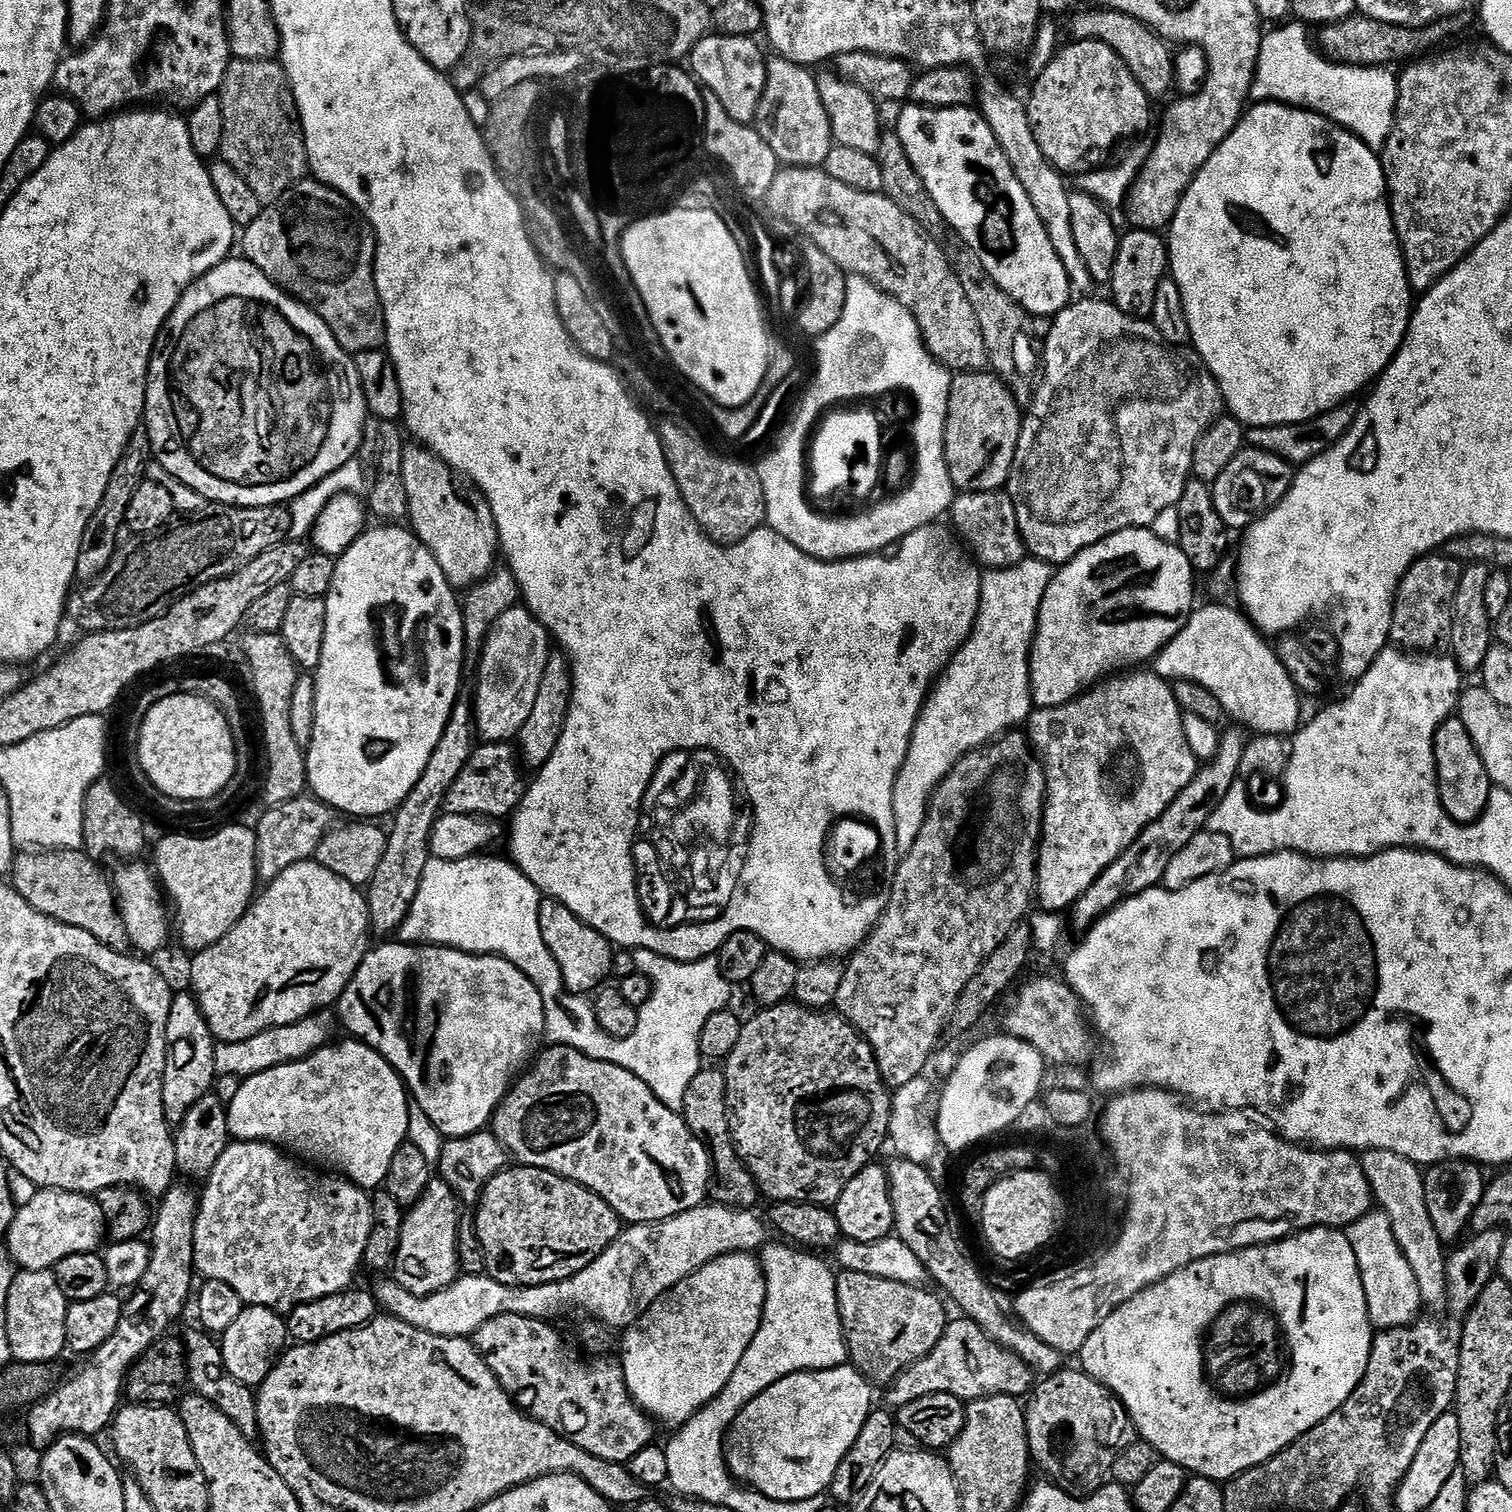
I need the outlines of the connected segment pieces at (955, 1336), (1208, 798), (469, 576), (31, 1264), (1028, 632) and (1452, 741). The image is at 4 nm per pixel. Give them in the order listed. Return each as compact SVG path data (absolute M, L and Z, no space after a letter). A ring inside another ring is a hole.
M967 1318L959 1319L949 1323L938 1346L934 1346L926 1358L914 1362L914 1366L887 1385L886 1404L889 1409L899 1410L902 1406L910 1406L910 1402L918 1402L918 1398L926 1398L929 1394L954 1394L954 1398L971 1402L987 1396L1024 1398L1033 1391L1038 1376L1029 1364L1022 1362L1018 1354L994 1342L994 1338L990 1338L982 1326Z
M1232 726L1220 737L1220 749L1215 757L1207 761L1197 771L1196 777L1178 794L1178 798L1156 819L1138 841L1135 850L1129 850L1117 860L1096 880L1094 886L1074 906L1076 912L1076 928L1080 934L1087 933L1092 925L1097 924L1106 914L1114 911L1119 904L1124 904L1130 898L1141 896L1151 888L1163 885L1170 862L1199 832L1208 827L1208 819L1216 808L1230 794L1232 787L1238 783L1244 767L1244 755L1248 749L1249 733L1243 727Z
M415 446L416 448L409 447L404 453L404 481L406 482L406 494L408 495L408 515L407 517L412 520L410 523L411 531L416 533L417 538L427 546L434 554L434 558L438 562L438 566L442 566L442 570L446 574L446 578L452 584L452 587L457 590L471 590L476 587L477 584L481 584L482 581L491 576L494 569L497 567L496 556L498 560L498 553L501 551L500 535L498 534L498 526L496 525L496 519L494 518L494 510L490 506L490 502L485 498L483 492L471 482L460 482L464 484L456 484L458 481L457 473L452 471L452 467L448 465L442 457L436 455L435 452L429 450L424 446Z
M45 1188L16 1210L8 1231L8 1253L23 1271L52 1270L70 1255L95 1253L106 1240L106 1221L102 1206L91 1195Z
M1026 558L1013 568L993 568L983 573L980 581L980 614L972 628L972 637L960 648L942 677L935 683L930 697L924 702L920 721L916 723L916 730L912 735L909 755L914 795L931 797L963 756L1023 725L1032 715L1032 646L1036 643L1040 608L1053 577L1053 565L1035 558Z
M1449 718L1445 720L1443 726L1436 735L1436 773L1440 783L1440 797L1444 803L1444 808L1450 813L1459 824L1475 824L1488 809L1490 794L1494 787L1488 771L1484 765L1482 754L1474 738L1470 736L1470 730L1458 719Z

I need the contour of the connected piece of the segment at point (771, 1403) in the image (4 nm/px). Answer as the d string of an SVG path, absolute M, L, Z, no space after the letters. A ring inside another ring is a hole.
M841 1366L821 1372L790 1374L774 1386L757 1391L744 1409L735 1413L726 1437L728 1471L739 1483L751 1486L771 1500L793 1504L795 1500L809 1500L824 1496L831 1489L839 1464L846 1458L855 1440L862 1433L863 1424L874 1411L873 1385L857 1368Z

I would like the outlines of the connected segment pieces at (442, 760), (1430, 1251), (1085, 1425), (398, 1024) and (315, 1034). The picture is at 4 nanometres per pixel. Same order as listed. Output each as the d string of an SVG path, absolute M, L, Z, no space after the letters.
M461 698L456 701L456 709L452 712L450 722L442 734L442 742L434 750L422 778L414 786L411 794L405 798L403 804L396 809L392 828L388 832L387 852L382 860L382 866L378 868L378 874L372 879L372 883L367 885L366 899L368 902L368 911L372 913L372 926L375 935L380 938L388 938L391 934L399 933L400 928L406 922L410 914L410 908L414 906L414 898L418 898L418 890L422 886L424 871L428 861L432 856L432 831L437 822L439 822L442 813L446 808L446 801L450 794L450 786L454 786L456 779L462 774L464 767L470 762L472 752L478 747L478 733L476 730L476 718L474 708L467 699Z
M1388 1150L1366 1151L1362 1154L1362 1163L1371 1184L1373 1199L1390 1218L1399 1248L1406 1254L1418 1278L1421 1301L1443 1309L1448 1301L1448 1252L1444 1250L1445 1241L1430 1218L1427 1181L1421 1167Z
M1061 1370L1055 1374L1049 1375L1047 1379L1045 1379L1048 1381L1046 1381L1044 1385L1041 1383L1039 1387L1035 1389L1034 1397L1036 1396L1036 1400L1029 1399L1027 1401L1028 1449L1032 1451L1032 1460L1035 1461L1035 1463L1040 1463L1041 1466L1052 1475L1049 1477L1051 1477L1053 1481L1059 1482L1065 1492L1069 1492L1071 1496L1077 1498L1087 1498L1091 1496L1092 1493L1097 1492L1098 1489L1104 1487L1106 1481L1109 1479L1114 1462L1118 1462L1118 1456L1134 1443L1134 1425L1131 1418L1128 1416L1127 1408L1124 1407L1123 1402L1117 1398L1110 1389L1104 1384L1098 1383L1094 1378L1090 1378L1083 1370L1075 1371L1076 1372L1067 1372L1067 1370Z
M384 942L381 948L373 947L360 963L360 968L352 976L352 981L344 987L338 1001L338 1020L344 1023L349 1037L355 1038L361 1044L369 1044L379 1056L384 1056L392 1063L397 1074L402 1077L411 1099L425 1110L427 1117L438 1128L442 1136L469 1136L475 1132L485 1131L491 1125L492 1117L504 1103L513 1084L520 1079L522 1073L533 1063L534 1057L541 1051L546 1037L546 1014L542 1006L542 994L538 994L538 986L514 966L514 962L506 962L501 956L475 956L473 952L463 952L457 948L437 948L434 944L406 944Z
M323 1009L313 1016L299 1020L298 1023L290 1026L274 1027L268 1031L264 1031L254 1038L243 1040L240 1043L219 1043L215 1054L215 1068L219 1077L226 1075L234 1075L241 1078L253 1076L256 1073L265 1072L273 1069L274 1066L292 1064L294 1061L304 1060L305 1057L312 1055L318 1049L327 1047L333 1039L332 1036L332 1020L334 1024L334 1014L331 1009Z

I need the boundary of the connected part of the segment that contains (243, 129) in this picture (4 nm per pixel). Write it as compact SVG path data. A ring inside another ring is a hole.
M233 59L223 73L218 95L226 118L224 141L220 147L222 159L250 182L261 202L284 199L309 175L310 161L304 126L300 123L296 98L283 63Z

